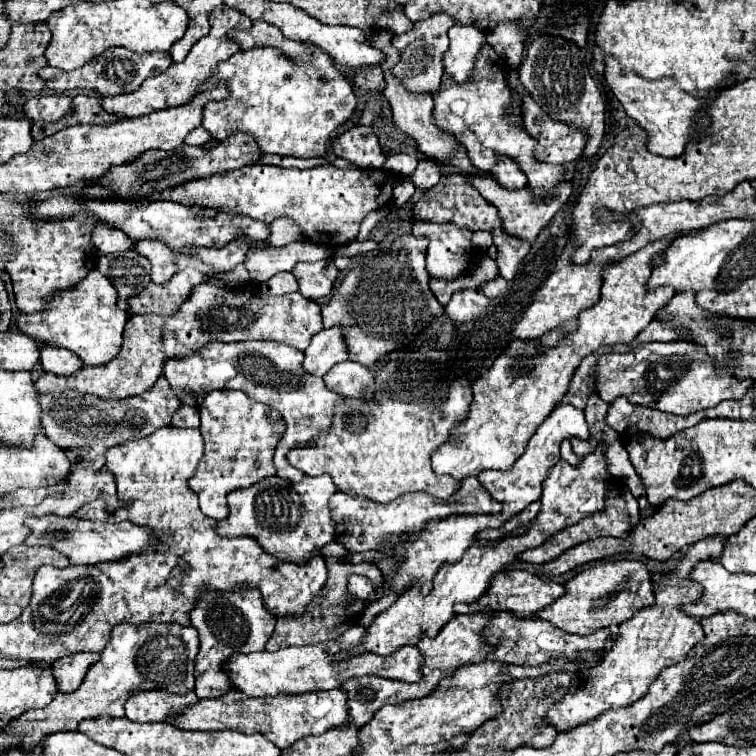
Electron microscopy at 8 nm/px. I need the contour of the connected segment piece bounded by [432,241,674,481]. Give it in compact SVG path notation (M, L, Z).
M656 241L654 245L646 245L638 253L604 267L602 297L594 307L576 317L574 331L564 331L558 327L540 341L514 339L494 359L492 367L472 383L474 401L470 405L470 415L452 431L448 443L434 451L432 469L438 475L452 475L456 481L462 481L464 477L478 475L484 469L504 471L512 467L514 459L522 455L528 437L562 401L582 359L606 345L630 345L636 335L658 315L658 311L666 307L668 299L672 299L674 289L670 287L646 291L650 259L664 245L666 241Z

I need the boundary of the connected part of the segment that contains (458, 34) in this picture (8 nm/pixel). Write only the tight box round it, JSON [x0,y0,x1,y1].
[442,25,486,83]

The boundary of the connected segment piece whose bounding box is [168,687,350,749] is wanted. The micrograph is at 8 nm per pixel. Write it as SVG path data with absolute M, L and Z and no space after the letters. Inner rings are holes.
M342 687L332 691L310 691L300 695L276 695L276 697L248 697L242 691L228 691L220 699L200 699L196 705L182 711L182 715L172 715L168 723L180 729L196 731L216 731L232 729L240 733L262 733L278 749L290 747L294 741L308 735L324 735L332 727L348 725L348 695Z

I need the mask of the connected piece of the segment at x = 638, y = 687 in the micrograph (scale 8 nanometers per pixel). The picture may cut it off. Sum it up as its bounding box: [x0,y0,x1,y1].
[544,535,728,731]

